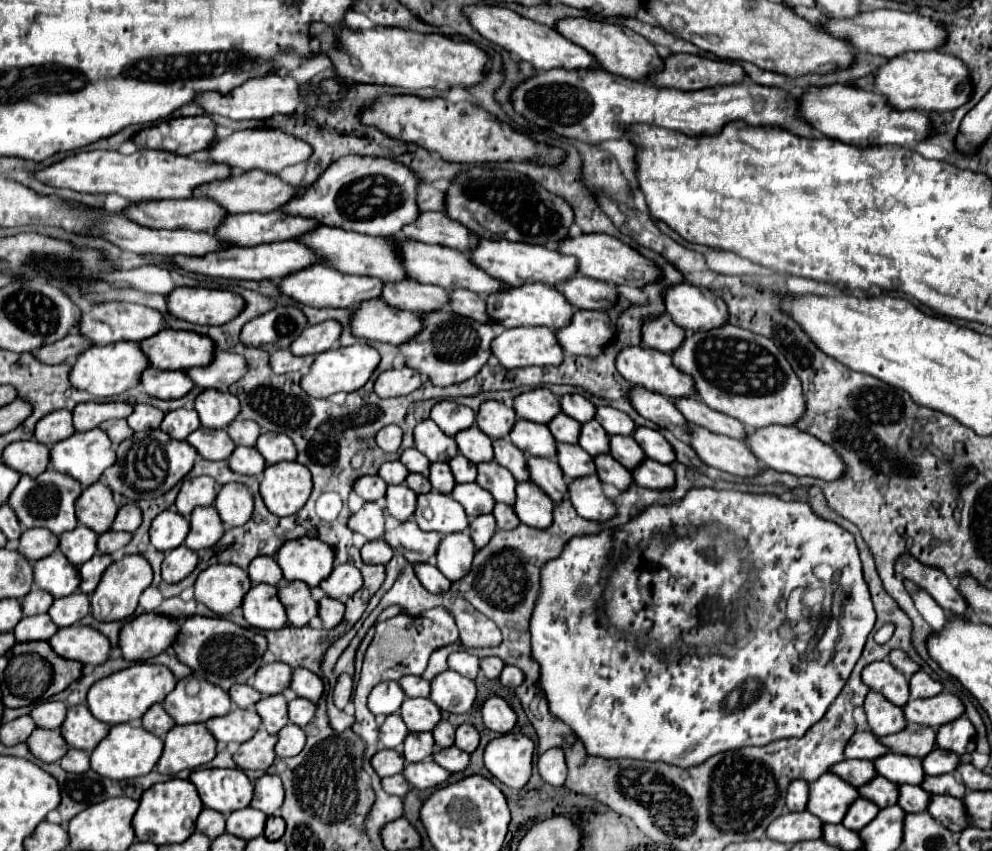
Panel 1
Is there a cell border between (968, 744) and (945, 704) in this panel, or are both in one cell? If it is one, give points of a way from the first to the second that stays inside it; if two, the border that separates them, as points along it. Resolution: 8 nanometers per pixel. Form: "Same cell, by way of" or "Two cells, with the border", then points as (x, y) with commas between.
Two cells, with the border (937, 731), (940, 726), (944, 726), (944, 724), (950, 722), (954, 722), (954, 720), (957, 720), (958, 718), (961, 718), (963, 715), (965, 715)

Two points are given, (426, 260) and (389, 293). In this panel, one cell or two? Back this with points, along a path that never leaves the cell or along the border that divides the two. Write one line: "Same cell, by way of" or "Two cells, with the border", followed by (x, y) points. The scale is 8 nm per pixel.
Two cells, with the border (409, 279), (415, 280), (420, 284), (436, 285), (450, 291)

